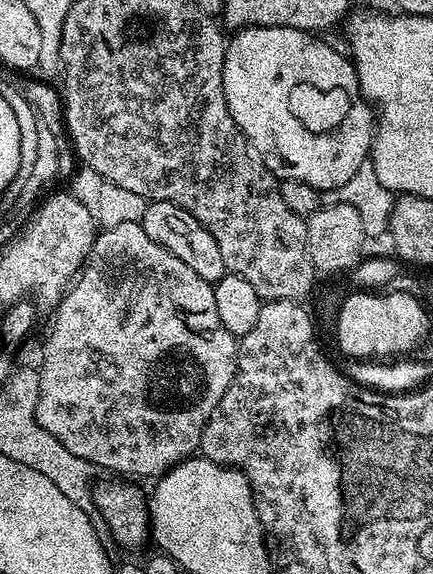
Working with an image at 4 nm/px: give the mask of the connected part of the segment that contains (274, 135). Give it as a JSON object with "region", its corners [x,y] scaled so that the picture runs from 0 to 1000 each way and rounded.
{"region":[[[561,49],[545,57],[547,63],[527,71],[515,108],[515,157],[524,171],[529,199],[547,223],[566,237],[568,246],[589,267],[596,279],[649,314],[679,314],[700,317],[709,324],[748,331],[790,328],[855,277],[861,256],[861,233],[866,228],[866,195],[834,164],[834,145],[824,134],[824,120],[815,117],[813,103],[794,89],[776,91],[760,77],[748,77],[748,68],[730,61],[693,56],[688,49]]]}

